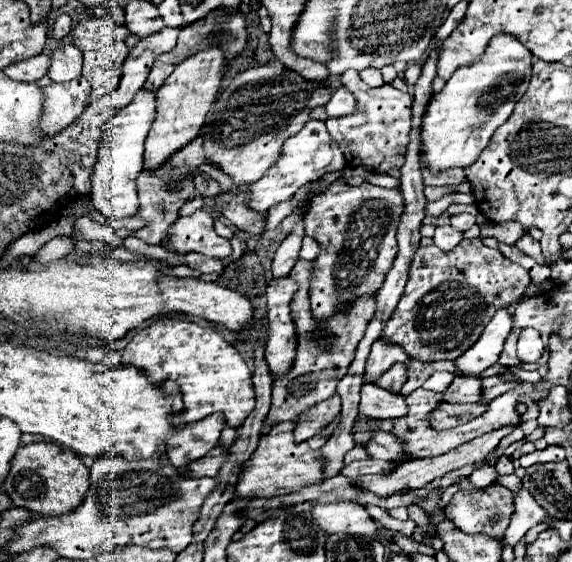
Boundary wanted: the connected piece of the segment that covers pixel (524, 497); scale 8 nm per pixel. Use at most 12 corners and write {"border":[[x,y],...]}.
{"border":[[525,486],[513,492],[511,520],[503,538],[515,546],[547,512]]}

